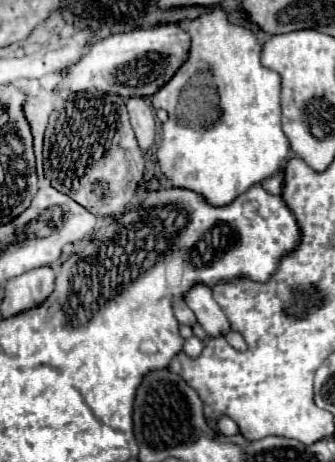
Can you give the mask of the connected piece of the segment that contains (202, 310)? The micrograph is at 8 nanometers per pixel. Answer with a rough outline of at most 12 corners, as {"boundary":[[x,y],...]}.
{"boundary":[[193,286],[185,302],[207,336],[225,336],[229,320],[211,288]]}

